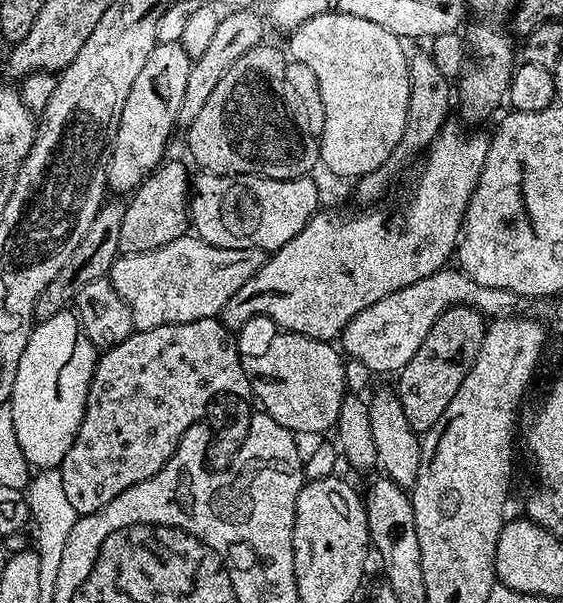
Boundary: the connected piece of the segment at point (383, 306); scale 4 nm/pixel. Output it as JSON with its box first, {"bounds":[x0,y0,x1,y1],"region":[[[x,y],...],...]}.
{"bounds":[342,265,525,373],"region":[[[449,265],[443,271],[434,273],[422,281],[414,281],[414,285],[398,289],[382,301],[374,301],[358,317],[354,317],[346,325],[342,336],[342,351],[349,360],[356,359],[366,365],[371,373],[392,371],[399,373],[404,366],[418,353],[418,345],[426,341],[426,333],[434,329],[434,321],[442,317],[448,307],[475,307],[485,317],[503,317],[523,312],[525,296],[510,293],[510,289],[490,289],[486,285],[478,285],[466,272]]]}

